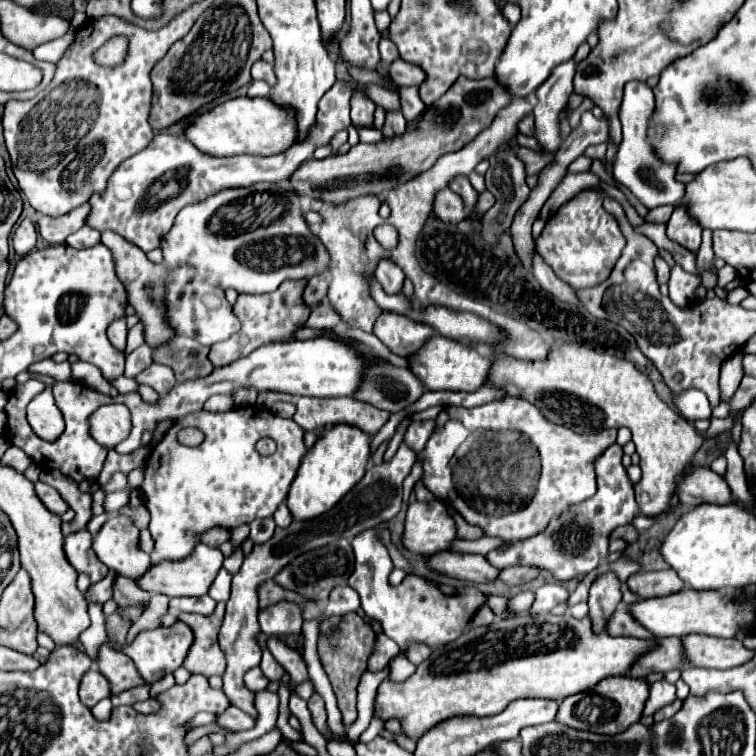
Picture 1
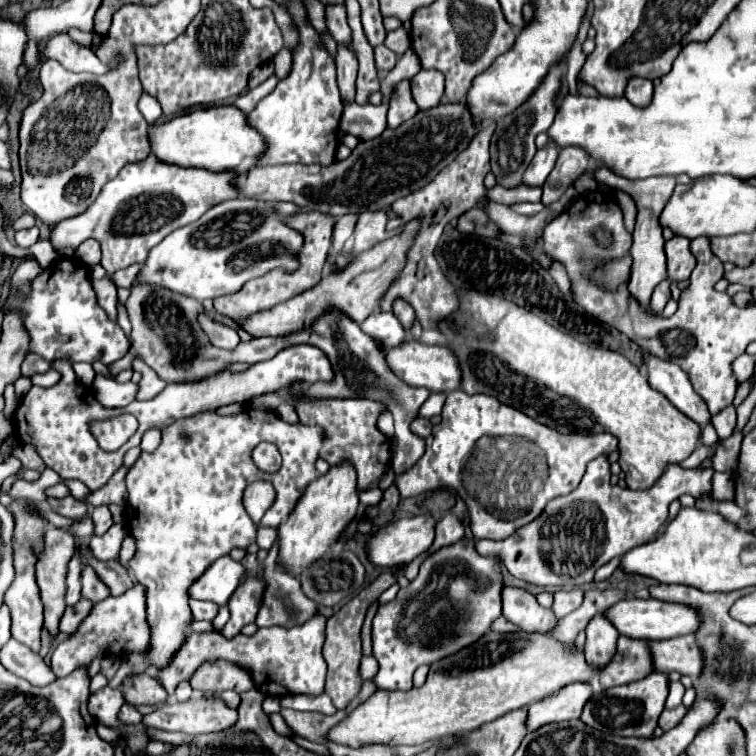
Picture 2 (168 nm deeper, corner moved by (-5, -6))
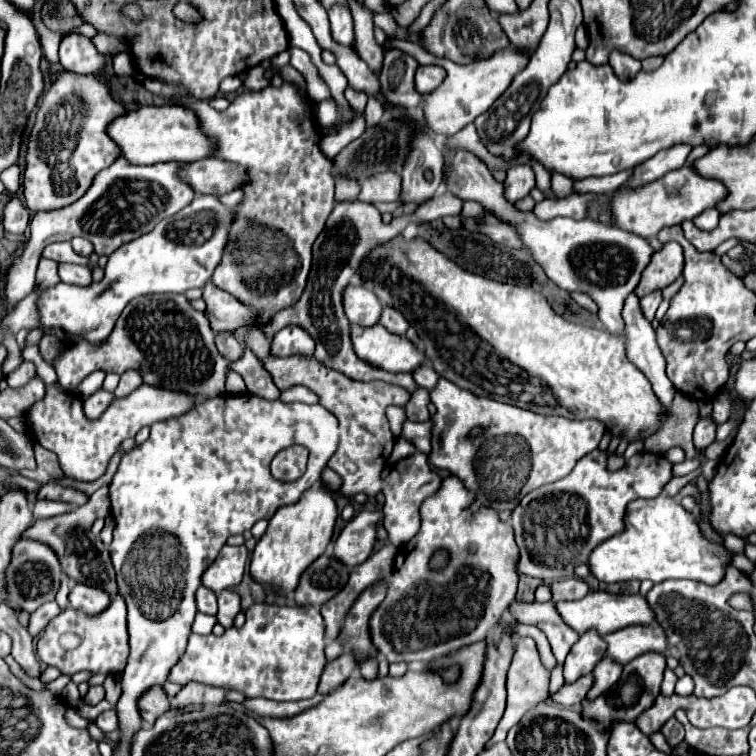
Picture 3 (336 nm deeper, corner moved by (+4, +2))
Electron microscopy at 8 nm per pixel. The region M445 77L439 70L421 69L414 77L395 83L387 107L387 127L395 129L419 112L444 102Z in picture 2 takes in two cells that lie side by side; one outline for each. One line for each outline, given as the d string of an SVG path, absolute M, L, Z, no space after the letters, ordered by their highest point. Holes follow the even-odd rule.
M421 69L409 77L411 94L419 110L426 110L444 102L445 77L439 70Z
M409 79L395 83L387 107L387 127L395 129L400 124L407 122L419 112L418 105L414 103L411 94Z

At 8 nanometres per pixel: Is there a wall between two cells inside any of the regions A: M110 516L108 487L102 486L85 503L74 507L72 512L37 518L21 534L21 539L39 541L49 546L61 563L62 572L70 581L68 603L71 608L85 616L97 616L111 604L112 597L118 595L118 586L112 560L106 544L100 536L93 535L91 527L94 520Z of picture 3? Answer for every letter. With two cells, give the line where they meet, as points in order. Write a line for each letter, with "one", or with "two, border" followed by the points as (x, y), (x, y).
A: two, border (71, 586), (76, 582), (85, 583), (92, 587), (100, 588), (112, 596)

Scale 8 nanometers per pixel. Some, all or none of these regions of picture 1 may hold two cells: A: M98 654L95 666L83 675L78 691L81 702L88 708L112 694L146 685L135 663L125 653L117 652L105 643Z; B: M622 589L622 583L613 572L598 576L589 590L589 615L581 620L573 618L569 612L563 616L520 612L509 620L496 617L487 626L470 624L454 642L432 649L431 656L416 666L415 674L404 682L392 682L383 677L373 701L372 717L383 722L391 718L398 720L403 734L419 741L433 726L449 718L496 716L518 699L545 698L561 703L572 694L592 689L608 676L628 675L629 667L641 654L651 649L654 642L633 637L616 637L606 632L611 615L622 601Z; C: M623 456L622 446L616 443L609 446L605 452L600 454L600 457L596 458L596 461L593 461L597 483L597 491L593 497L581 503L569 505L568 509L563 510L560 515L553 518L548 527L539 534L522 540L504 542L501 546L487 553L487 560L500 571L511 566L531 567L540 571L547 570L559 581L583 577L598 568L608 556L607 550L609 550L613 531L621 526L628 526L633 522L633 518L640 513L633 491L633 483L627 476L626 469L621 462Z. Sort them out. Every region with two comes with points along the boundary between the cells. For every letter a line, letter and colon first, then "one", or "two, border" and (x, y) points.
A: two, border (95, 665), (107, 680), (112, 693)
B: two, border (588, 617), (594, 632), (605, 631)
C: one

